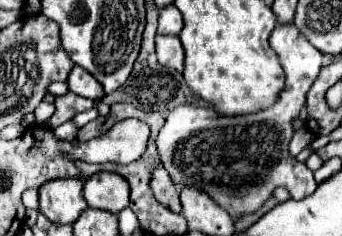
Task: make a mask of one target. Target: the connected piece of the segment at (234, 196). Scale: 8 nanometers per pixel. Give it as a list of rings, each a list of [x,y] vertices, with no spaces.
[[[293,23],[291,25],[277,25],[269,37],[269,43],[271,43],[273,51],[277,53],[281,67],[285,69],[285,75],[287,75],[285,89],[281,93],[281,99],[275,105],[271,105],[265,111],[239,115],[239,117],[219,115],[211,107],[179,105],[167,115],[165,125],[159,129],[159,135],[155,141],[159,157],[161,157],[161,165],[167,169],[173,183],[177,187],[195,187],[195,189],[203,191],[219,207],[223,207],[233,219],[255,213],[269,197],[273,197],[273,191],[277,187],[285,187],[293,199],[303,199],[303,197],[311,195],[317,187],[317,183],[313,179],[313,171],[305,163],[299,163],[295,157],[289,155],[289,141],[293,139],[293,133],[295,133],[293,121],[299,117],[301,109],[305,107],[305,95],[323,67],[323,53],[317,51],[295,29]]]

